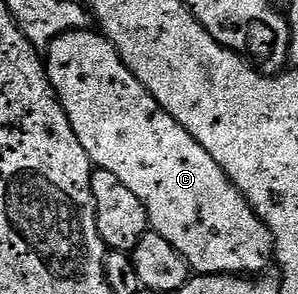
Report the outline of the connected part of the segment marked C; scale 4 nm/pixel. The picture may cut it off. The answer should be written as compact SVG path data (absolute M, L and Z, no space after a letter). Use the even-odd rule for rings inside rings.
M92 28L72 29L56 37L54 41L50 41L47 52L49 52L49 57L47 53L44 58L45 70L49 72L51 87L57 92L63 111L71 123L71 131L75 131L79 143L83 143L83 151L87 151L87 155L94 166L103 171L111 171L111 175L115 175L115 179L119 179L119 183L123 183L123 187L127 187L127 191L132 191L135 199L139 199L143 203L143 207L149 212L150 230L159 234L171 247L175 247L175 251L189 265L194 274L262 274L266 270L264 269L265 264L268 261L270 264L271 254L274 252L271 231L262 223L254 209L246 203L244 195L233 186L233 180L225 174L223 167L219 167L219 163L215 163L215 159L211 159L211 155L207 155L207 151L203 151L203 147L199 147L199 143L195 138L183 126L175 123L175 119L171 119L171 115L167 115L167 111L163 111L163 107L159 107L159 103L149 94L147 87L143 87L143 83L139 83L139 79L135 79L133 72L123 63L116 47L100 32L94 31Z

